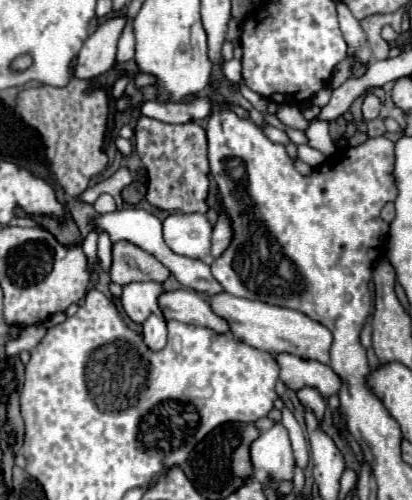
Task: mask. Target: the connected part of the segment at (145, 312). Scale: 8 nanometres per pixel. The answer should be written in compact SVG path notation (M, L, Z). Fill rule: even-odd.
M134 282L134 284L126 284L126 286L122 288L120 302L122 302L124 312L130 316L130 320L142 324L152 312L160 316L160 312L158 312L158 296L160 296L162 292L164 292L164 290L162 290L162 286L160 286L158 282Z

